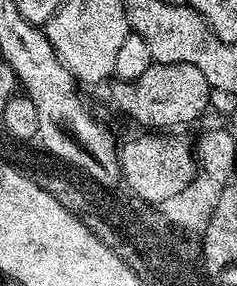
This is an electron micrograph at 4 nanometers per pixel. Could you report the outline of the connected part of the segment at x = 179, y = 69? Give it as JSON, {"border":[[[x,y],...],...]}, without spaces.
{"border":[[[155,63],[138,80],[113,81],[112,98],[116,106],[128,118],[133,118],[142,128],[156,132],[168,132],[171,126],[188,126],[210,110],[210,87],[206,76],[194,68],[194,64]]]}

